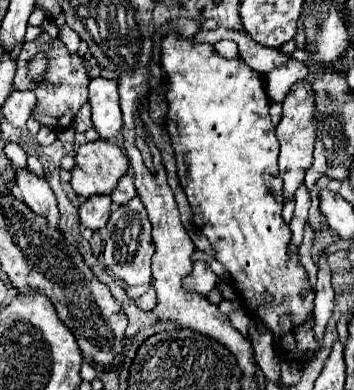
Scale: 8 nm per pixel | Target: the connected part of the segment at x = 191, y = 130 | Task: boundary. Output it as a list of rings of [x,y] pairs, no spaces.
[[[168,33],[162,41],[162,67],[168,75],[168,119],[166,119],[166,129],[170,133],[170,141],[174,145],[174,153],[176,153],[176,167],[178,167],[178,177],[180,177],[180,185],[190,201],[190,207],[194,211],[194,223],[196,227],[210,239],[214,251],[216,251],[216,259],[230,271],[238,293],[242,295],[242,299],[246,301],[246,309],[250,311],[248,315],[252,315],[254,319],[260,319],[272,333],[274,333],[274,341],[278,343],[278,349],[286,353],[288,359],[300,361],[304,357],[314,355],[320,345],[314,341],[314,317],[312,317],[312,307],[314,307],[314,291],[308,285],[306,279],[306,271],[300,265],[298,253],[290,255],[286,253],[286,247],[290,243],[290,227],[284,223],[282,219],[282,179],[278,175],[278,139],[274,135],[274,125],[270,123],[270,113],[268,113],[268,97],[266,97],[266,89],[262,79],[258,79],[258,73],[254,73],[248,65],[238,63],[238,59],[224,59],[220,55],[214,53],[212,45],[204,43],[204,45],[194,45],[190,39],[180,39],[176,33]]]

